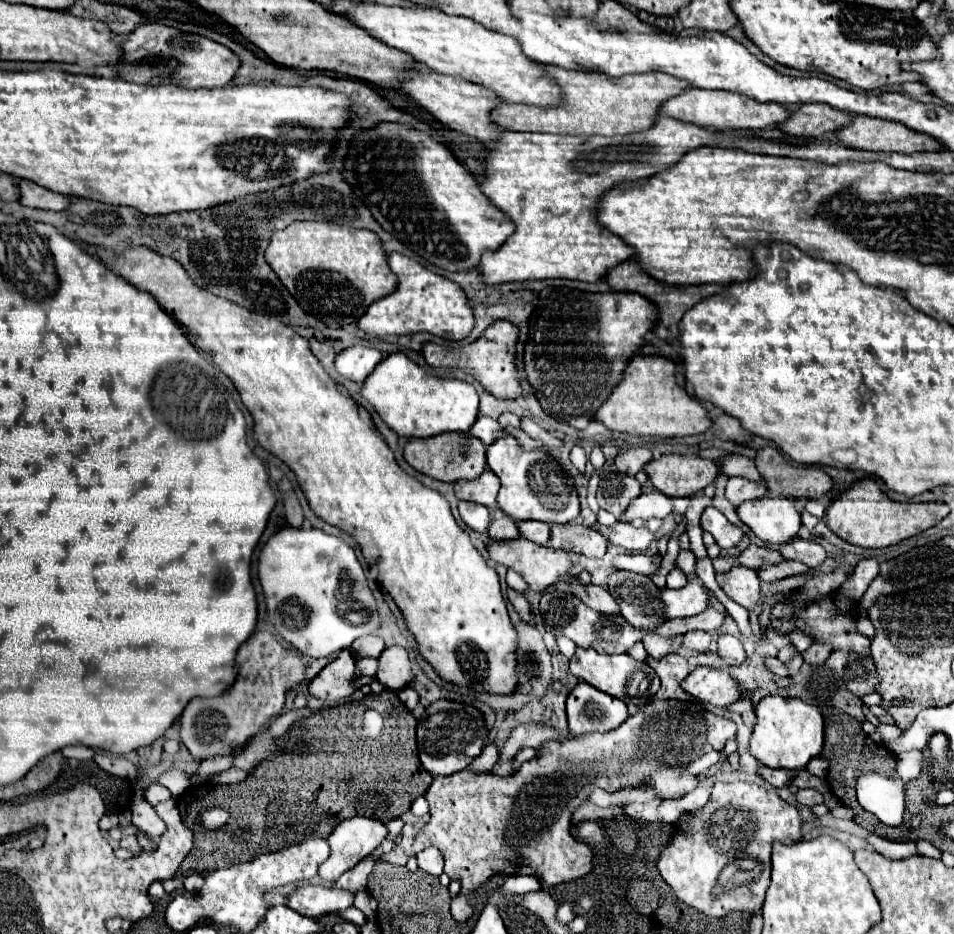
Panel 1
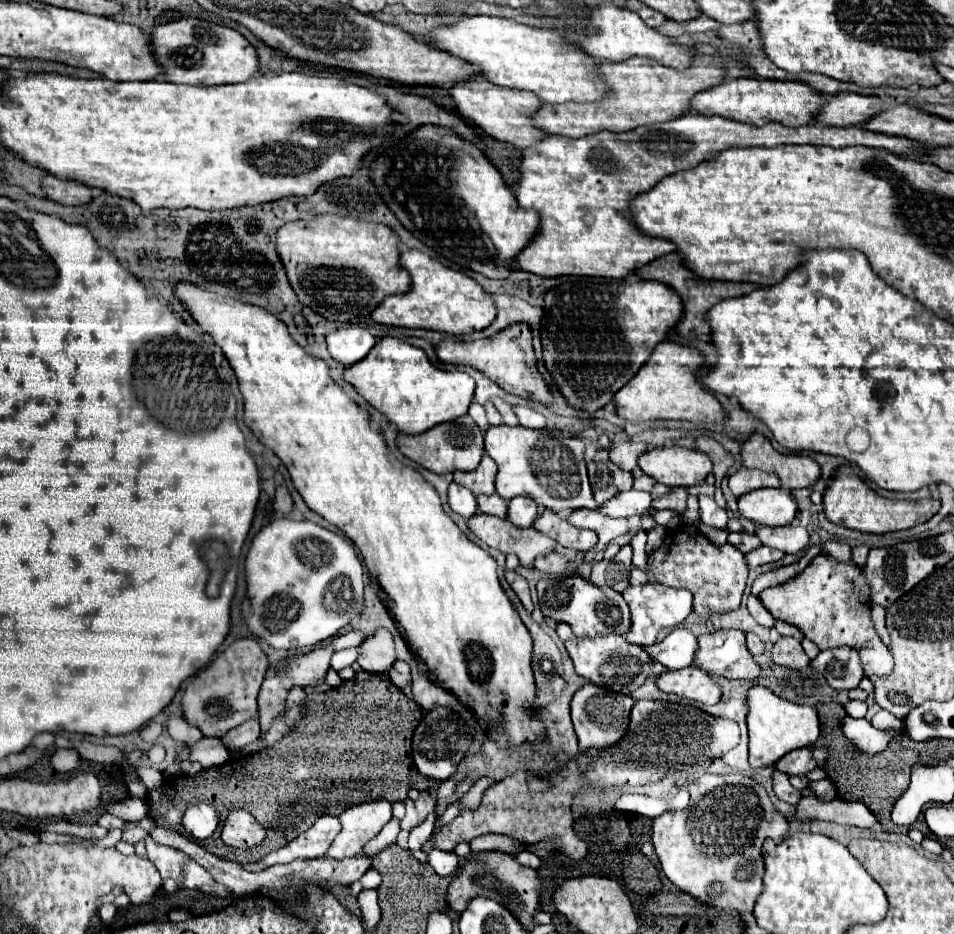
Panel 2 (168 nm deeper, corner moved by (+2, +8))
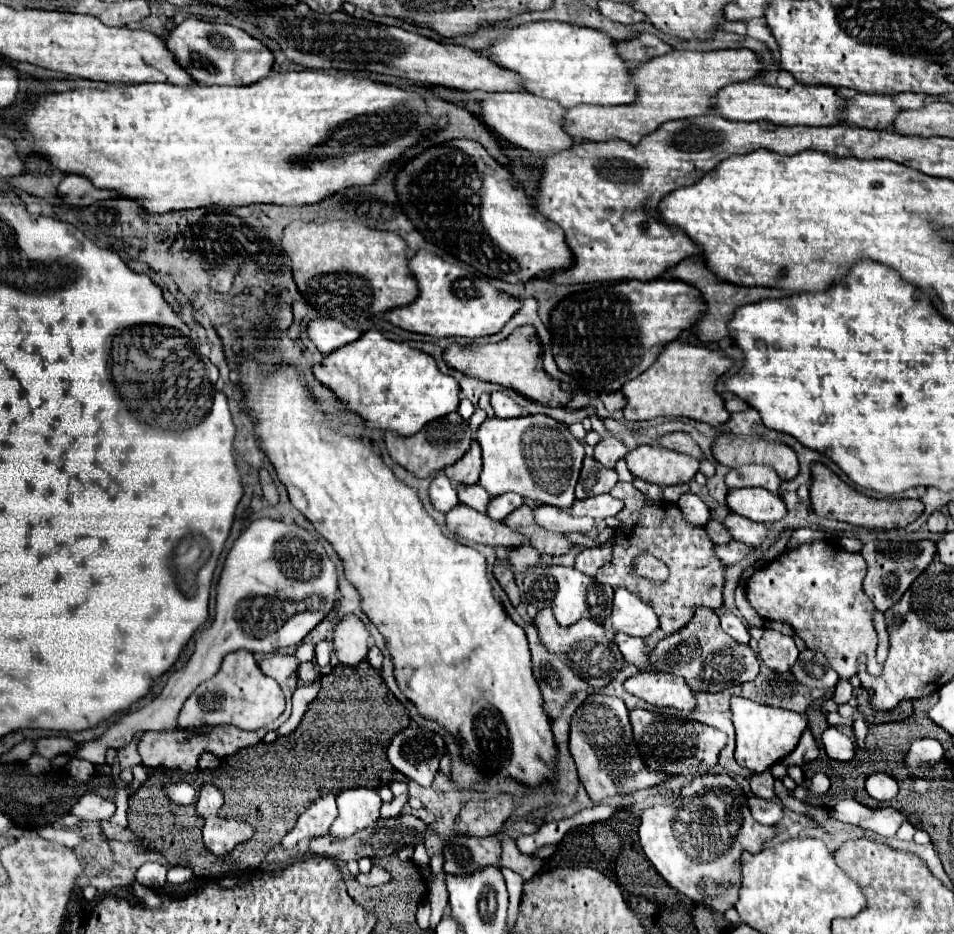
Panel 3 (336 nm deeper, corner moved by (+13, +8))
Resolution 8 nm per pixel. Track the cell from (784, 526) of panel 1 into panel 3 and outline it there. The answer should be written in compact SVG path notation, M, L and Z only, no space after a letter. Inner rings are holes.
M738 488L726 496L728 508L754 522L778 522L786 516L786 504L778 494L764 488Z

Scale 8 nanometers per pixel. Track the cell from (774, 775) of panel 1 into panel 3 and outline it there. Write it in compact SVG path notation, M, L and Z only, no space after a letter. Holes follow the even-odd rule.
M806 728L800 742L798 742L798 746L796 746L796 750L792 754L788 754L788 758L784 758L782 764L784 766L794 766L794 764L802 766L804 762L814 760L816 756L818 756L818 744L816 744L810 728Z

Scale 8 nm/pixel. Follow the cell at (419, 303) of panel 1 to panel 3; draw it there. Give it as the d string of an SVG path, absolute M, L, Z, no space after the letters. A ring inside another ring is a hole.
M418 250L416 256L410 258L410 270L418 280L420 296L410 306L400 306L384 314L386 320L410 332L434 338L492 336L498 334L522 306L518 298L494 288L482 274L478 278L474 272L466 272L430 250Z

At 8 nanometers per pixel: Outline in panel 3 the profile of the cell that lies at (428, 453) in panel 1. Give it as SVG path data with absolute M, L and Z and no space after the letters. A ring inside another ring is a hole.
M450 412L442 418L426 424L414 436L400 436L396 432L386 432L386 448L392 456L392 460L396 464L400 464L402 468L410 470L410 474L414 474L418 478L434 476L440 470L444 470L446 466L460 460L466 454L466 450L470 448L470 440L472 440L472 430L458 412Z

